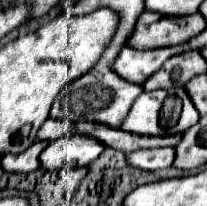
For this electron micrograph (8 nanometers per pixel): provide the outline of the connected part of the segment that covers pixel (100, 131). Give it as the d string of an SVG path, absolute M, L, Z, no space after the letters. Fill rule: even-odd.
M75 121L71 125L73 133L91 133L91 137L97 137L99 141L105 141L107 147L121 149L125 153L145 149L145 147L165 147L165 145L177 145L181 141L181 133L175 135L161 135L161 137L149 137L149 135L137 135L129 133L117 127L109 127L105 123L95 123L95 121Z

